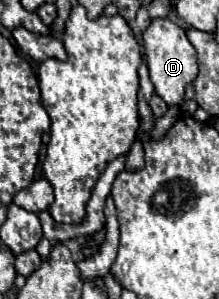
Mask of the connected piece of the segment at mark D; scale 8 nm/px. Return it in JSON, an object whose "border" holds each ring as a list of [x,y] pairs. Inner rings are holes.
{"border":[[[172,17],[164,19],[152,19],[150,25],[142,33],[144,41],[144,53],[148,59],[148,71],[150,81],[156,89],[156,93],[168,103],[168,105],[182,105],[184,101],[184,89],[188,83],[194,81],[198,75],[198,59],[196,49],[186,37],[186,29]]]}

